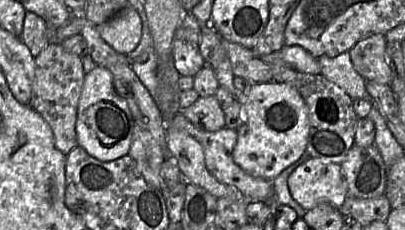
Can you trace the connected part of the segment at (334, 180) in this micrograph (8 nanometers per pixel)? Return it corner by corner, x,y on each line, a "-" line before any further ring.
310,157
288,177
288,188
306,211
320,204
339,209
348,198
348,186
340,164

